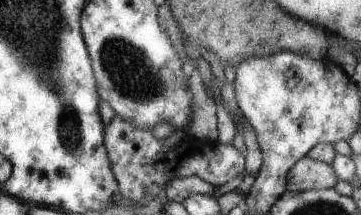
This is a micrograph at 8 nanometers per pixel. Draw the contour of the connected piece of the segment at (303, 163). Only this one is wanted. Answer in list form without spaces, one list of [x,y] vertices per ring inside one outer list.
[[[304,156],[286,174],[286,188],[291,192],[334,188],[339,179],[331,164]]]

